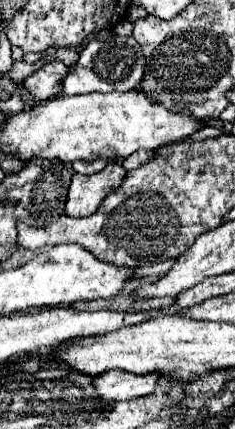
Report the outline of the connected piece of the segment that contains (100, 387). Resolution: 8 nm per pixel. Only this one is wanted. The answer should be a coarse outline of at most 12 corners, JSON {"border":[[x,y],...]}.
{"border":[[106,371],[92,385],[100,403],[150,395],[158,375]]}

